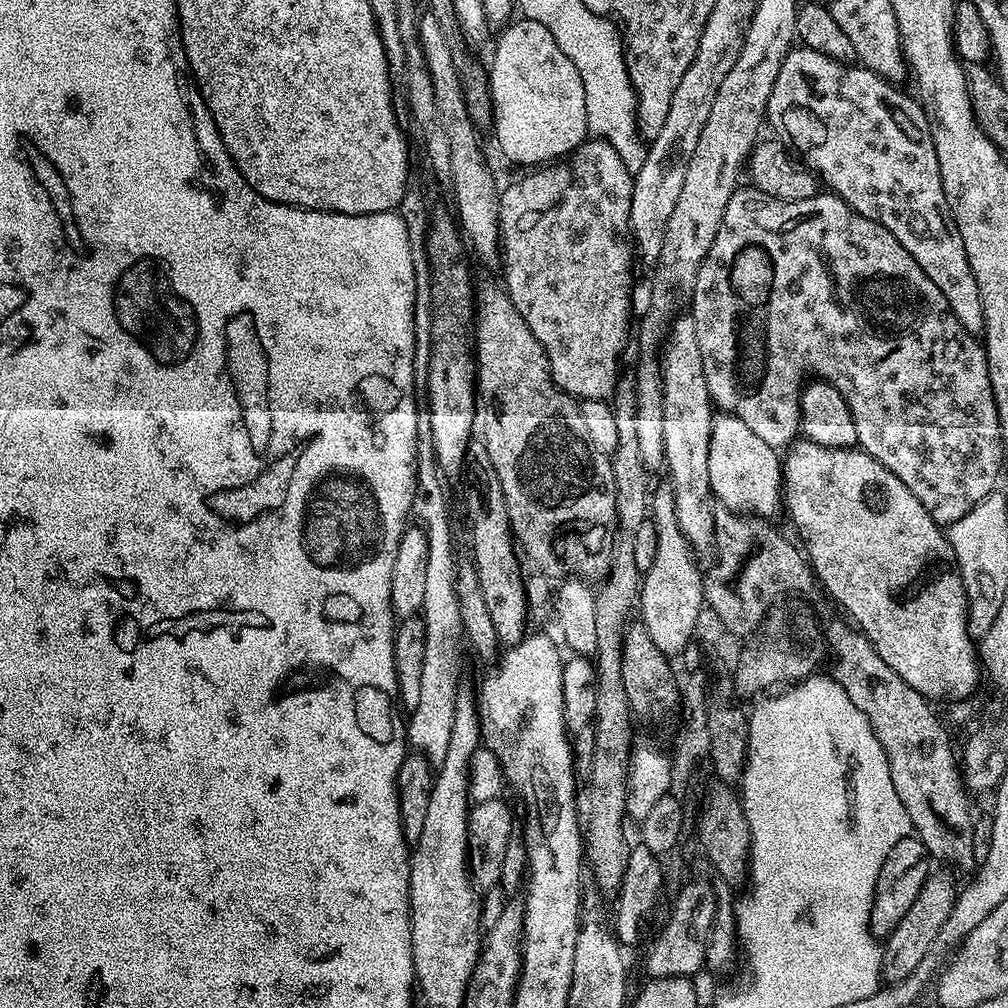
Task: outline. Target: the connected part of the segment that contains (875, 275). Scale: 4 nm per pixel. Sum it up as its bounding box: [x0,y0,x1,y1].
[690,186,1006,526]

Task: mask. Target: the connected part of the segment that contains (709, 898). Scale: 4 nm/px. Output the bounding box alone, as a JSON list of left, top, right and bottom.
[644,884,716,979]

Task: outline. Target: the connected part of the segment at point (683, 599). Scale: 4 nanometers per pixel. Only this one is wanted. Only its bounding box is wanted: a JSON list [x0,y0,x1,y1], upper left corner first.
[638,486,706,658]

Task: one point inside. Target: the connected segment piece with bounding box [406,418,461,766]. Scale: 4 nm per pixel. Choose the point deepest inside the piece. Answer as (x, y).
(428, 727)

